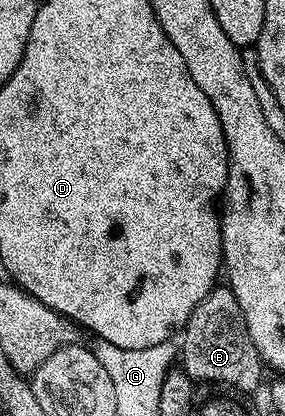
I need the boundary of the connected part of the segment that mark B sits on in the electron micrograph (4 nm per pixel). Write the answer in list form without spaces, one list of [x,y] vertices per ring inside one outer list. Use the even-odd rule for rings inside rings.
[[[216,286],[193,310],[182,329],[181,367],[196,382],[228,384],[239,392],[251,392],[263,380],[265,365],[249,338],[245,318],[230,287]]]

